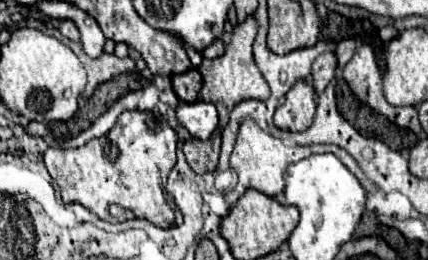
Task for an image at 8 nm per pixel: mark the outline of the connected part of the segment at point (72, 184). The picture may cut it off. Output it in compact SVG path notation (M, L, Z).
M125 111L115 127L99 137L91 139L87 145L77 149L47 149L45 151L45 165L53 177L53 181L59 185L61 199L65 203L81 203L91 213L95 213L99 219L108 222L123 222L128 219L149 219L157 227L171 227L173 225L173 209L169 207L165 198L162 180L167 180L171 169L175 165L175 145L177 145L177 133L171 129L171 125L155 111Z

